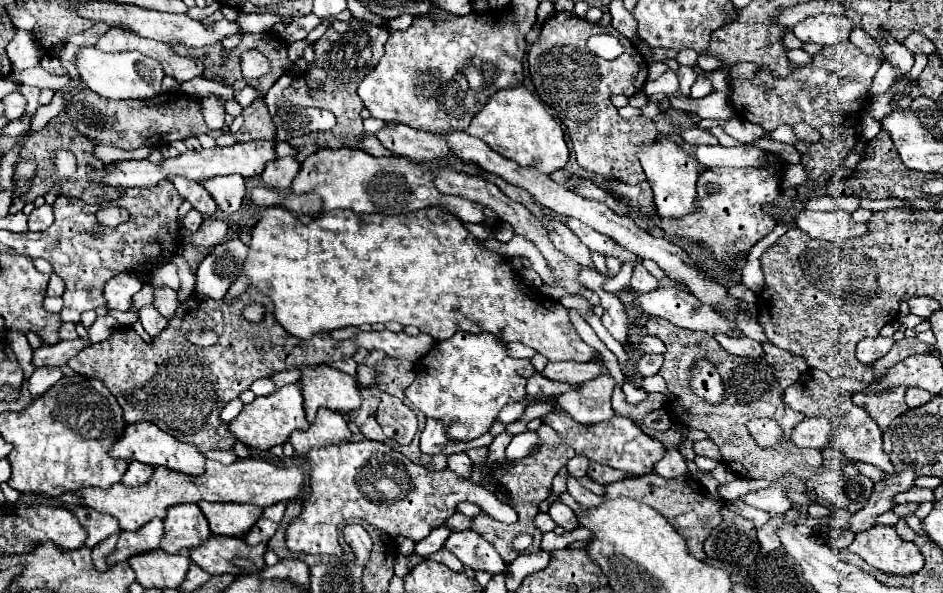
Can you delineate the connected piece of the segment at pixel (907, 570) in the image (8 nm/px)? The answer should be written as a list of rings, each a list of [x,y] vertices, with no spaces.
[[[874,526],[856,534],[848,550],[886,574],[912,574],[924,566],[920,548],[902,540],[894,526]]]

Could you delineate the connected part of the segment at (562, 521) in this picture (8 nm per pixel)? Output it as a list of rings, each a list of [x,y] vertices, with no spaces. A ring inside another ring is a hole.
[[[558,500],[558,502],[554,502],[554,504],[550,506],[548,514],[552,516],[552,520],[554,520],[558,526],[562,526],[562,528],[564,528],[564,530],[568,530],[568,532],[572,532],[574,528],[578,528],[576,514],[572,512],[572,508],[568,508],[566,504],[562,504],[560,500]]]

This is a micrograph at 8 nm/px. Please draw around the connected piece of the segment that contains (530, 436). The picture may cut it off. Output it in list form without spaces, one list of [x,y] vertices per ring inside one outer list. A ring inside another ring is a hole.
[[[526,431],[514,436],[505,450],[506,459],[516,460],[526,457],[538,440],[538,435],[534,431]]]

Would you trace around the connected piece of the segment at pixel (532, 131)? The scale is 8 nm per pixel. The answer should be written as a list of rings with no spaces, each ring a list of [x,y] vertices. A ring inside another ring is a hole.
[[[524,86],[506,88],[490,96],[490,100],[482,106],[464,132],[484,140],[504,158],[510,158],[520,166],[532,166],[544,174],[552,174],[554,170],[564,168],[568,162],[568,146],[564,142],[560,123],[549,113],[544,103]]]

